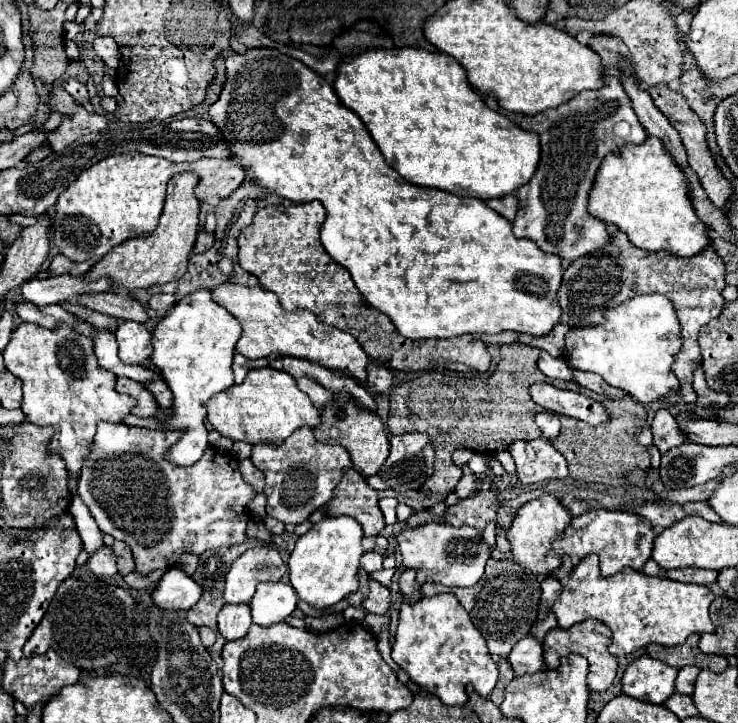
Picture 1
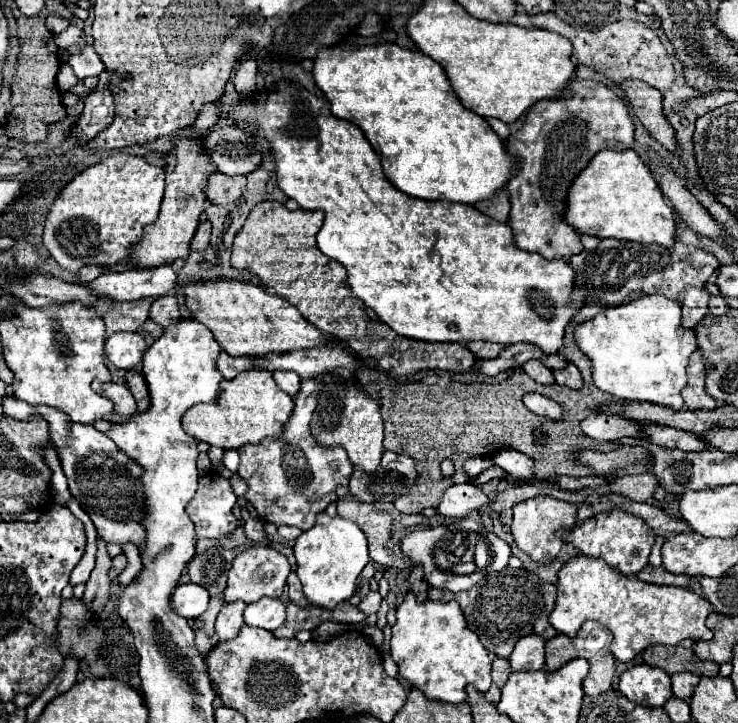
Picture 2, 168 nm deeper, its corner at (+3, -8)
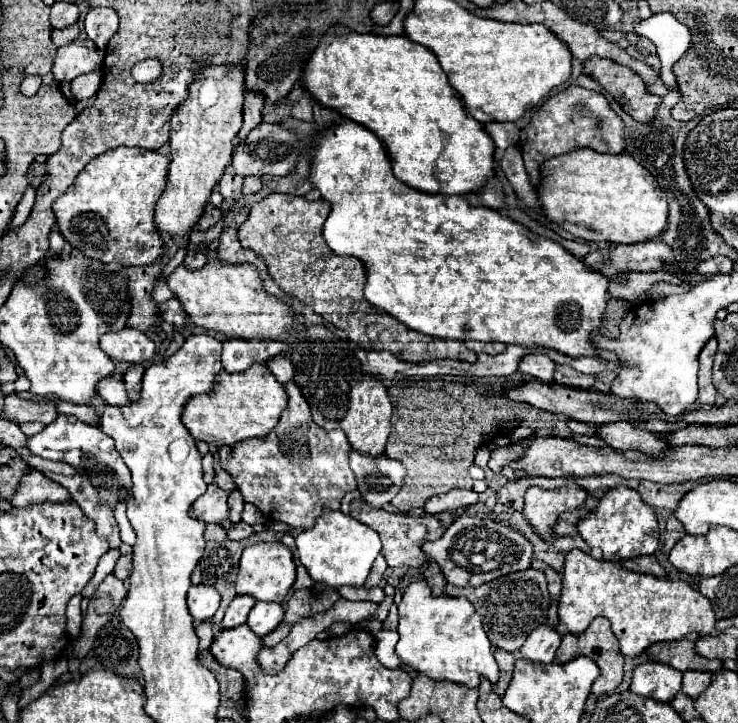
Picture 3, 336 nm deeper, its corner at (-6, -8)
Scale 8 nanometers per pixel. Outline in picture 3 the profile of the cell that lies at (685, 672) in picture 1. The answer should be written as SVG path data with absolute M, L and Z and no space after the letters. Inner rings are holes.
M686 671L682 677L682 693L696 699L708 685L712 675L704 671Z

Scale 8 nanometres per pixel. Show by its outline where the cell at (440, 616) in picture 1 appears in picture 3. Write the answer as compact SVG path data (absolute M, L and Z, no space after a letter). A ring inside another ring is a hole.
M416 581L406 587L398 605L398 615L400 641L396 645L396 655L404 665L434 681L450 681L466 687L478 687L482 675L492 685L498 681L492 645L474 605L466 597L432 597L426 581Z

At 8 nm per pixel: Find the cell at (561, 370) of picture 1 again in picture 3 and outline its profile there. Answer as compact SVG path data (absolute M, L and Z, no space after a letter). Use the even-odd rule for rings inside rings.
M526 355L520 365L518 365L518 371L524 373L524 375L530 375L542 383L554 383L554 369L556 369L556 363L552 359L548 359L546 355Z

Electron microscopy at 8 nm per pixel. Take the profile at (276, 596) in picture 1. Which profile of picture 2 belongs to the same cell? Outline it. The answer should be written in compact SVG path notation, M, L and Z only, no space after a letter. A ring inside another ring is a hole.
M263 597L261 601L247 605L247 609L243 611L243 619L251 627L275 631L285 621L285 603L279 599Z

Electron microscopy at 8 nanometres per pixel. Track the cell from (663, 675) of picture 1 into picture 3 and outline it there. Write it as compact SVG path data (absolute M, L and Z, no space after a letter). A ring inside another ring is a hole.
M642 663L634 669L630 691L662 703L670 703L682 687L682 673L664 663Z

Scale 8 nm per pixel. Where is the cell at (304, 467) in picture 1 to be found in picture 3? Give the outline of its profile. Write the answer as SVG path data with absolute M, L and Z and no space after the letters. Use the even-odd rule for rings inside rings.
M288 383L288 409L282 413L280 423L260 439L244 439L232 447L232 459L224 465L224 469L234 477L236 487L242 491L244 501L254 503L264 515L274 521L284 521L292 527L310 529L316 523L316 517L322 513L324 507L340 509L340 501L348 491L356 489L356 477L348 465L350 443L341 429L334 429L331 433L324 433L312 417L308 417L308 401L302 397L298 385Z

